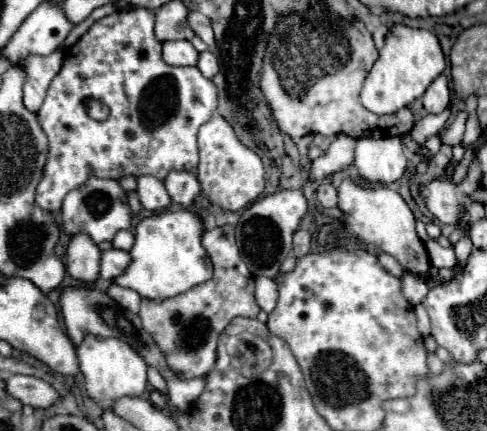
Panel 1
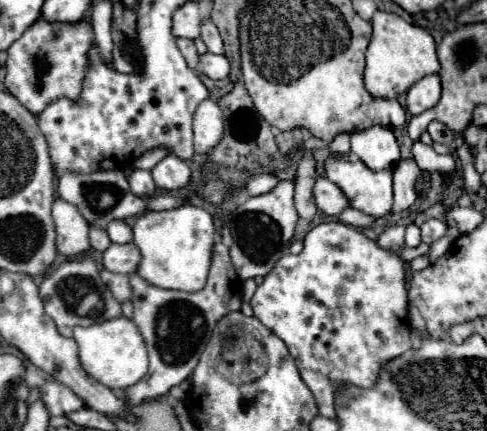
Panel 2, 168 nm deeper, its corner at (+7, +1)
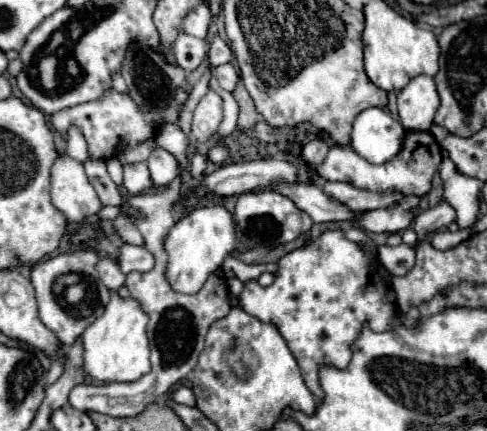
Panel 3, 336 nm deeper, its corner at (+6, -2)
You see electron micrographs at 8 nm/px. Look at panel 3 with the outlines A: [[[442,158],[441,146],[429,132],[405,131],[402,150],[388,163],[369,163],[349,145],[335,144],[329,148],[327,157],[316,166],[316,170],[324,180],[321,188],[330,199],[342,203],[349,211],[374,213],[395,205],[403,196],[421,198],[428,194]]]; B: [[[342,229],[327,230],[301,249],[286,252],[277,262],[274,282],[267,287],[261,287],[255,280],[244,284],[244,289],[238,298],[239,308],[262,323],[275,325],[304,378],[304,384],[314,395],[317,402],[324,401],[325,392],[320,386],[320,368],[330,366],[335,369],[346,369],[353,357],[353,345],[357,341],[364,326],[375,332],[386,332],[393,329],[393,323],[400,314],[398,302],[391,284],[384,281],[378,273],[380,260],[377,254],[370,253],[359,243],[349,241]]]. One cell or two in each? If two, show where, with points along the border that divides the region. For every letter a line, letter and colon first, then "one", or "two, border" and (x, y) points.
A: two, border (324, 181), (349, 182), (363, 190), (375, 192), (397, 191), (403, 195)
B: one

